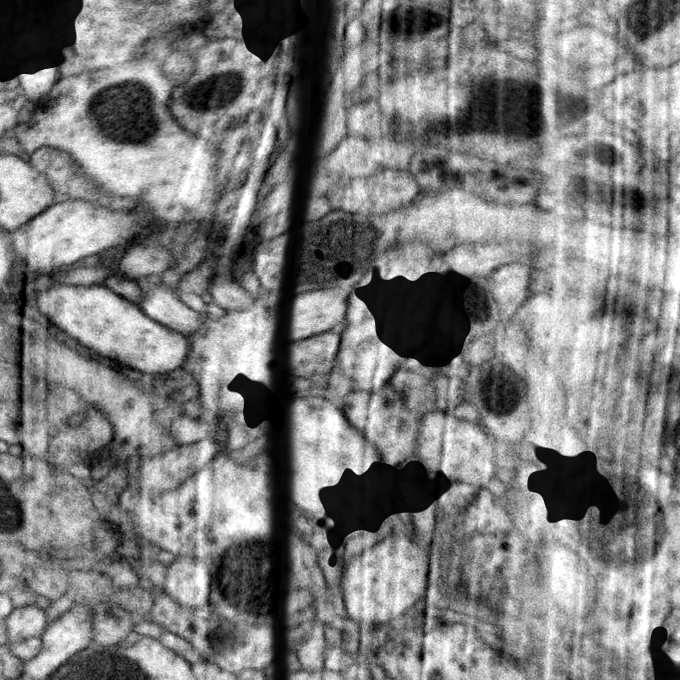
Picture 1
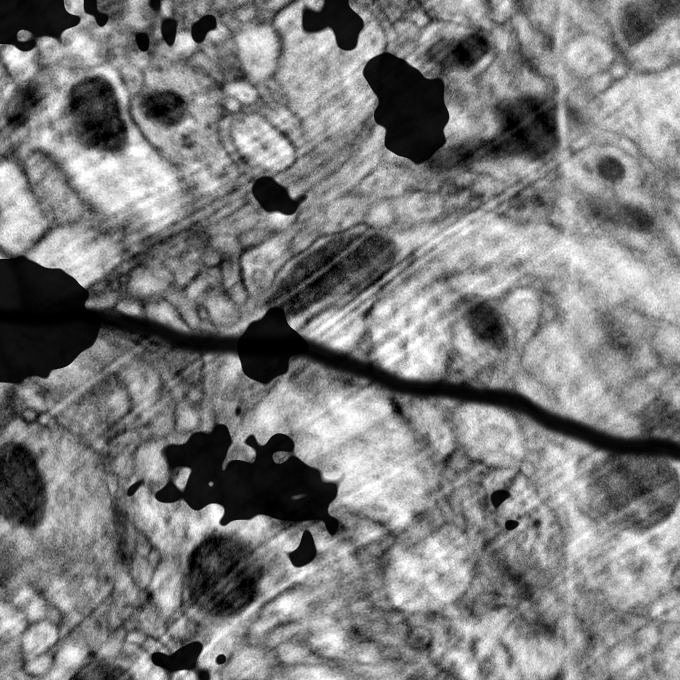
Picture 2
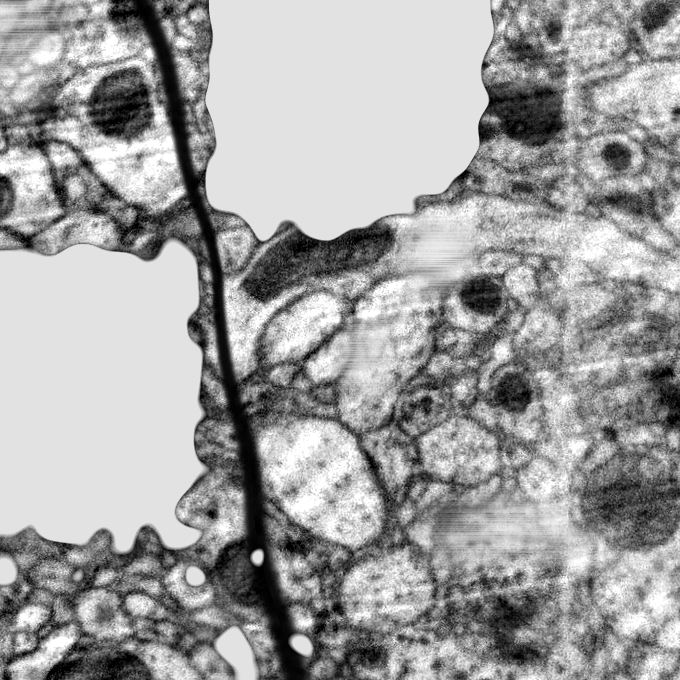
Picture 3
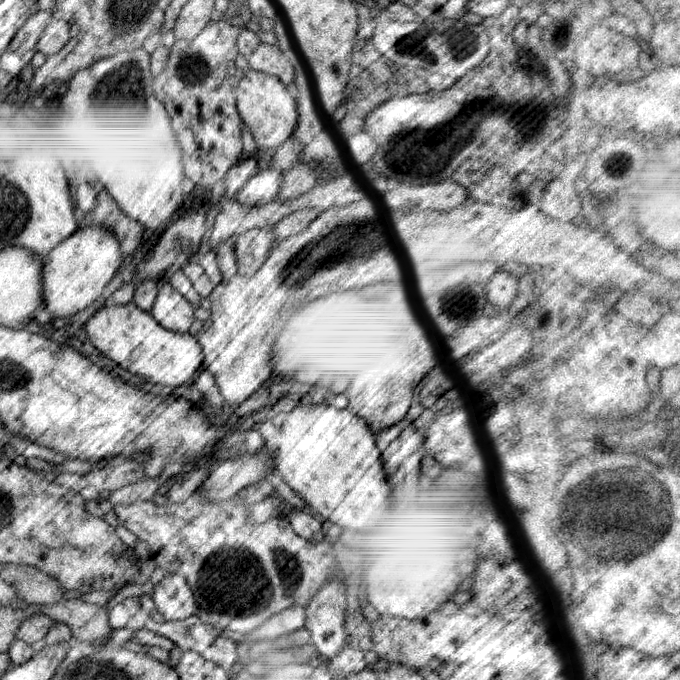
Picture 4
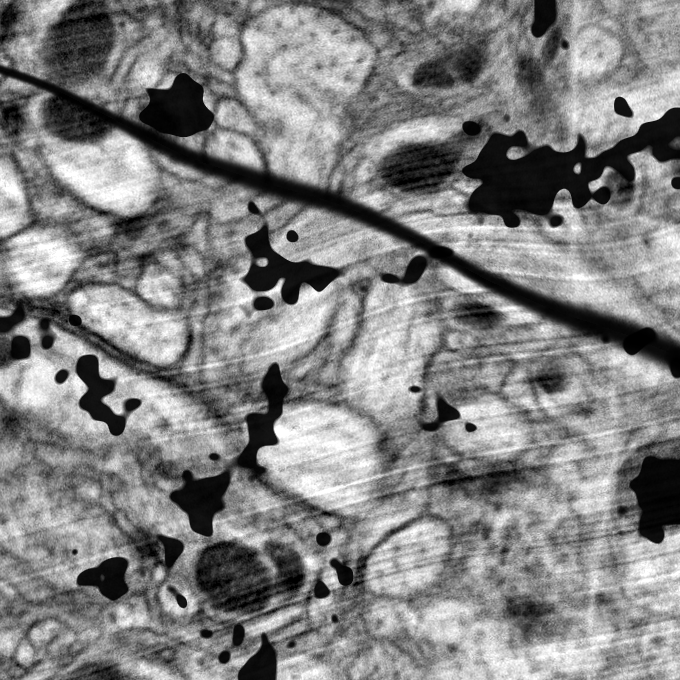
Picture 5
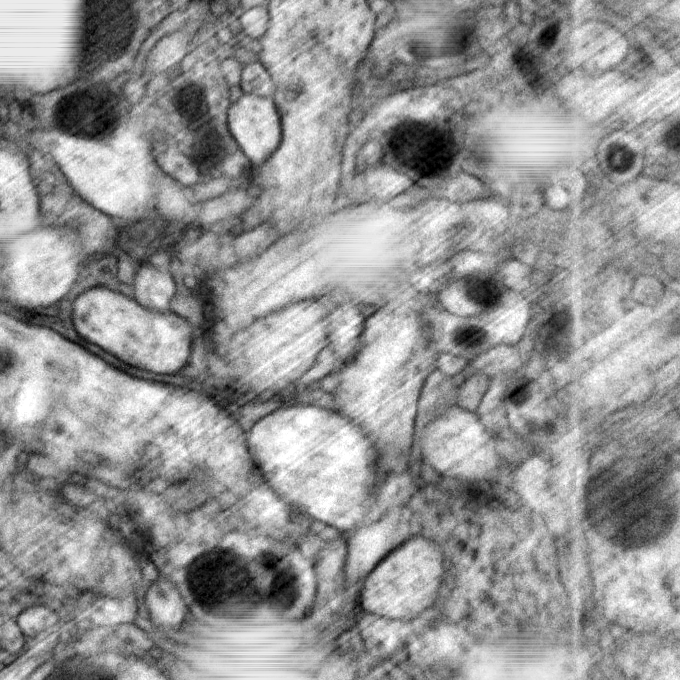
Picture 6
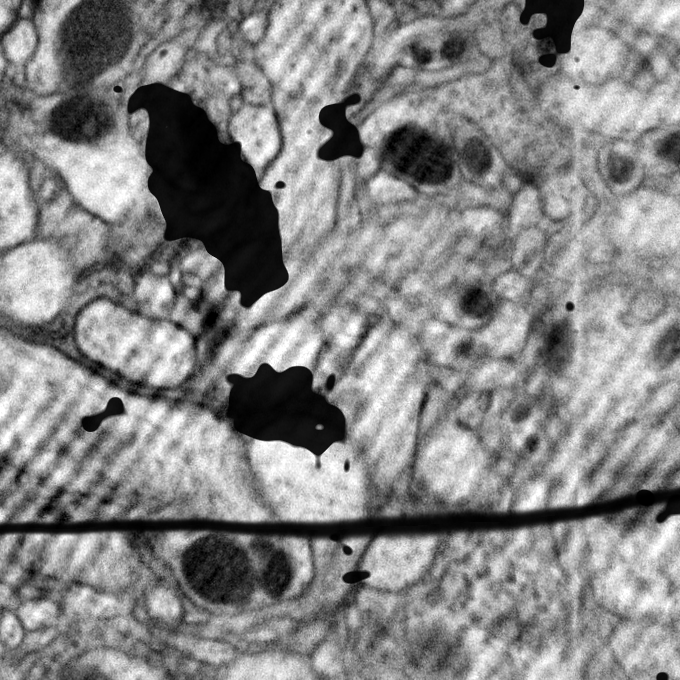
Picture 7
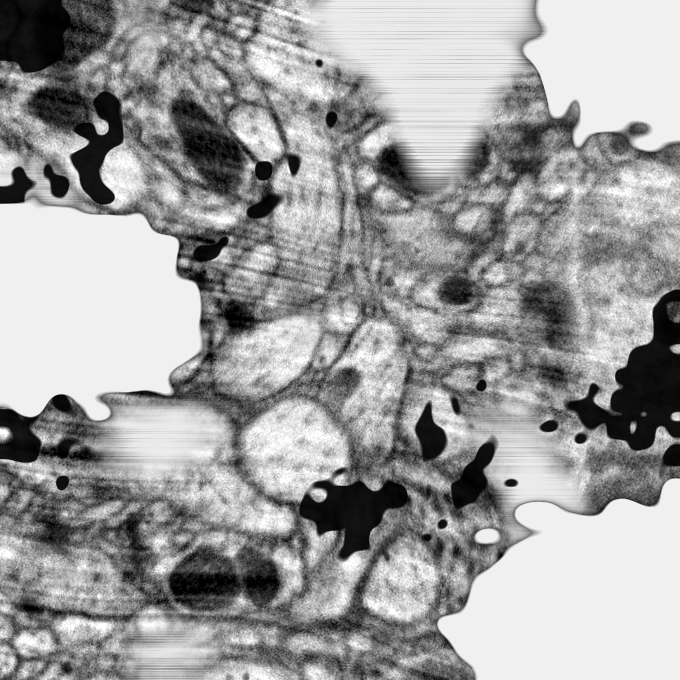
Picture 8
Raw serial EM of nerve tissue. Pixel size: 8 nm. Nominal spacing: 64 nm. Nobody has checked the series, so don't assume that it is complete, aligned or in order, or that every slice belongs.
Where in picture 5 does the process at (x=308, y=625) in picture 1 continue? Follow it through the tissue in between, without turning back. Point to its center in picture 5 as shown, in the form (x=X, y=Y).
(x=322, y=609)

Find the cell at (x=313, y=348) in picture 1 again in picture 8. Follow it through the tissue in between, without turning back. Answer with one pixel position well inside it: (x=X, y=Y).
(x=343, y=312)

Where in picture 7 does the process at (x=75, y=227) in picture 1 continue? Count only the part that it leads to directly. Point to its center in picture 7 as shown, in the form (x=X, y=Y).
(x=32, y=283)

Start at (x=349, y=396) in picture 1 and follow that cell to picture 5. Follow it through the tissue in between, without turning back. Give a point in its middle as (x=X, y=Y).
(x=408, y=448)

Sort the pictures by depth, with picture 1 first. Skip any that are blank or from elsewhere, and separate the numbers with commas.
1, 2, 3, 4, 5, 6, 7, 8

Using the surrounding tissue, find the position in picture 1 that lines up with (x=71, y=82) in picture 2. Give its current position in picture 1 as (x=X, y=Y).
(x=91, y=91)

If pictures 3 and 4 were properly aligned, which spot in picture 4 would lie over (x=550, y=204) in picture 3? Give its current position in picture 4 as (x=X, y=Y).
(x=544, y=212)

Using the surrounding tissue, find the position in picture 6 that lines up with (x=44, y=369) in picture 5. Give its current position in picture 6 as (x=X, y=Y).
(x=42, y=381)

